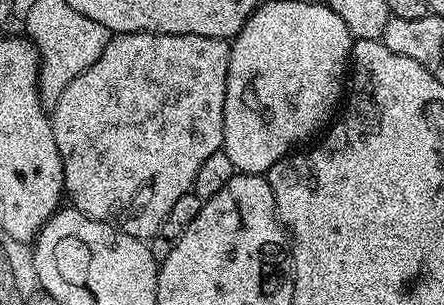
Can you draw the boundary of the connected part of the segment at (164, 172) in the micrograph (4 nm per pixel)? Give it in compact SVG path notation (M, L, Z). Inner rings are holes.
M146 31L130 35L114 34L110 38L107 49L99 53L99 61L95 61L91 69L83 69L83 73L79 73L79 77L75 77L75 81L71 81L67 89L63 89L63 97L59 97L59 101L51 108L55 145L59 145L59 157L63 161L63 177L68 202L87 217L109 223L117 230L136 239L148 241L154 235L160 235L163 221L167 213L171 213L175 201L192 192L195 173L199 173L203 161L207 161L211 153L223 148L223 105L227 93L228 64L229 43L224 39L198 35L156 35Z

